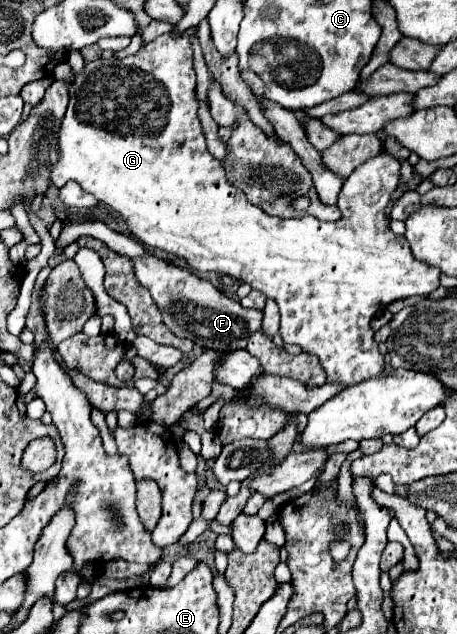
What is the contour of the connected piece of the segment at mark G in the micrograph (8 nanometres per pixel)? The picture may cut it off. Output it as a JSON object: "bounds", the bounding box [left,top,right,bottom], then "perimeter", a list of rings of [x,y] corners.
{"bounds":[51,33,439,387],"perimeter":[[[165,33],[153,41],[149,41],[137,55],[133,57],[125,57],[125,59],[95,59],[91,63],[87,63],[85,71],[75,75],[75,83],[69,87],[69,107],[65,113],[65,119],[61,123],[61,131],[59,131],[59,151],[61,151],[61,159],[59,163],[53,167],[51,173],[51,181],[57,187],[63,187],[69,179],[77,181],[87,193],[95,195],[97,201],[109,205],[113,211],[117,211],[129,225],[129,231],[141,239],[145,245],[149,245],[151,249],[161,249],[167,253],[173,253],[177,257],[183,257],[193,269],[197,271],[213,271],[219,275],[229,275],[235,277],[237,281],[245,281],[249,283],[253,289],[261,291],[263,295],[267,295],[269,299],[273,299],[279,305],[279,313],[281,313],[281,337],[285,343],[295,343],[299,345],[305,353],[313,353],[319,357],[321,367],[325,369],[327,375],[327,383],[341,383],[343,387],[361,383],[373,375],[379,375],[385,367],[385,357],[379,353],[377,341],[373,337],[373,329],[371,329],[371,319],[375,313],[383,311],[389,303],[403,299],[403,297],[413,297],[413,295],[429,295],[431,291],[435,291],[439,287],[439,269],[429,267],[425,263],[419,263],[411,249],[409,243],[403,235],[395,235],[389,229],[389,221],[385,219],[385,209],[387,203],[393,195],[393,191],[397,189],[399,183],[399,161],[393,159],[387,153],[379,153],[377,157],[365,161],[341,187],[339,191],[339,199],[337,199],[337,207],[341,211],[341,219],[335,223],[325,223],[319,221],[315,217],[299,217],[299,219],[279,219],[279,217],[271,217],[265,215],[265,211],[261,211],[259,207],[253,207],[247,203],[245,193],[241,189],[237,189],[235,185],[231,185],[225,179],[225,169],[223,165],[207,151],[207,143],[205,143],[205,135],[201,131],[201,123],[199,123],[199,101],[195,97],[195,69],[193,69],[193,51],[191,51],[191,43],[185,35],[173,35],[173,33]]]}

